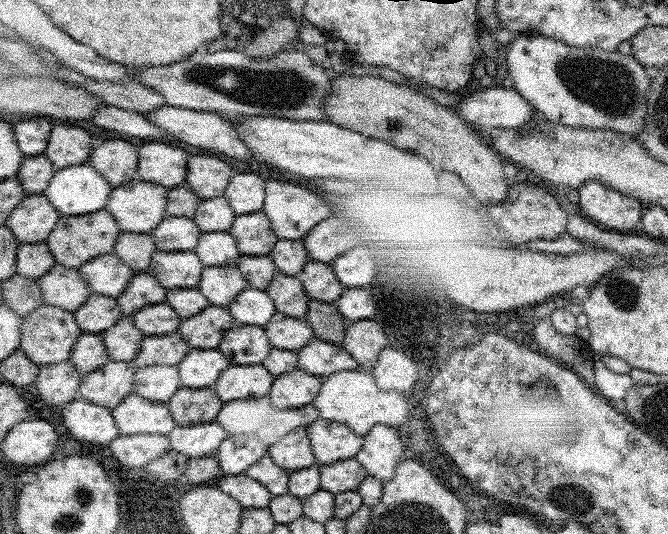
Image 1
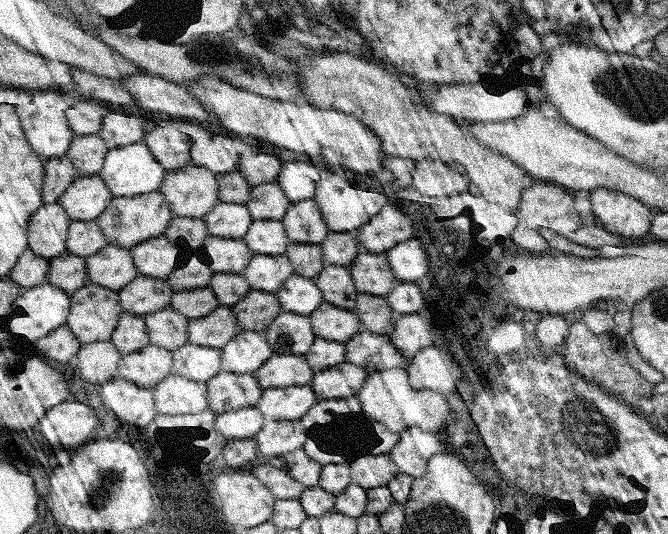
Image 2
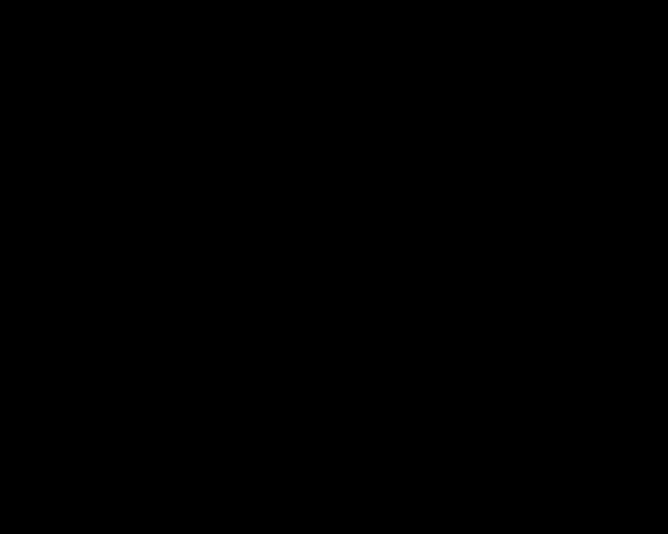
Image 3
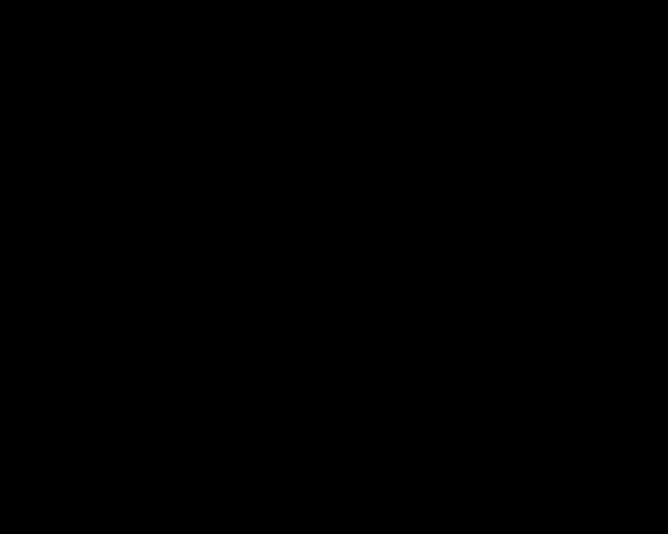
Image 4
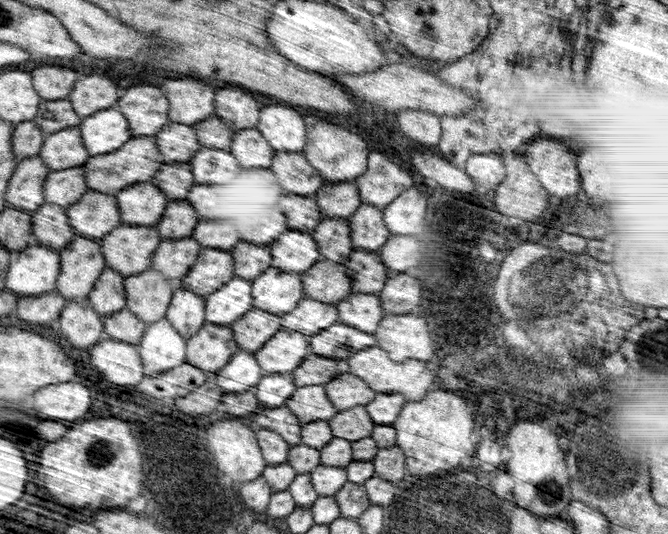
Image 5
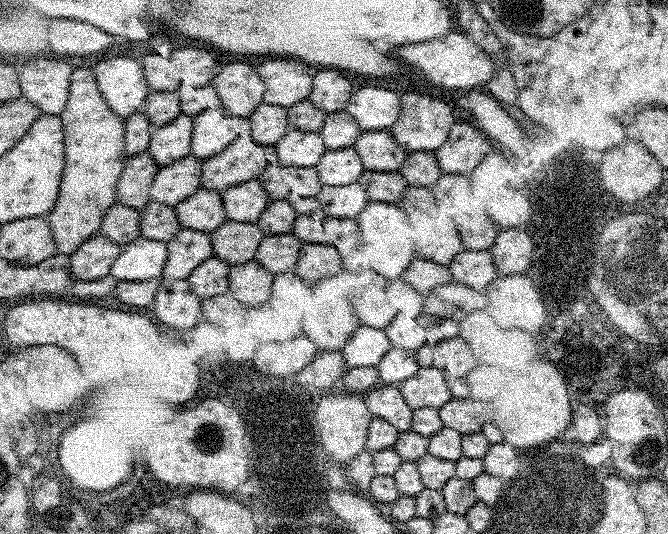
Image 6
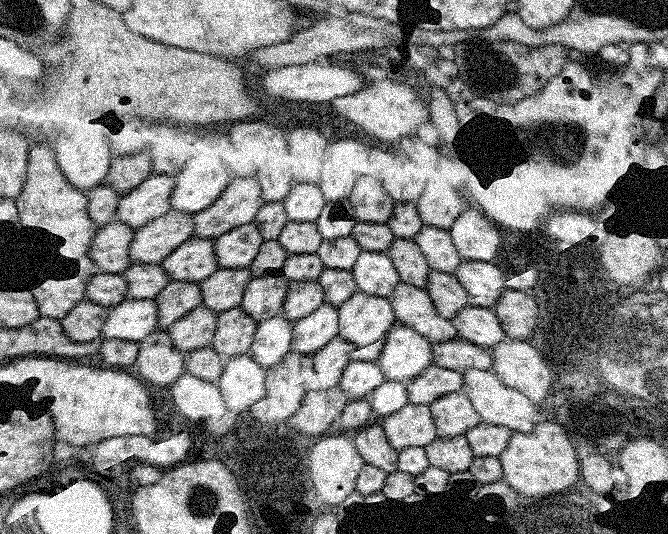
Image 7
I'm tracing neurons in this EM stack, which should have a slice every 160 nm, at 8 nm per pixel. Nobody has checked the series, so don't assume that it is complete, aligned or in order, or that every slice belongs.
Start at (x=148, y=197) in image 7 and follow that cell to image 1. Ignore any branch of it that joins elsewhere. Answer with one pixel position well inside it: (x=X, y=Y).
(x=36, y=219)

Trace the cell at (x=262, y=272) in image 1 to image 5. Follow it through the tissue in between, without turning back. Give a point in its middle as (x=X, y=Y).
(x=302, y=213)

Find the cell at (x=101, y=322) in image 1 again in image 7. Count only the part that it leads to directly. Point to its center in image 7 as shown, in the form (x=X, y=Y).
(x=225, y=289)

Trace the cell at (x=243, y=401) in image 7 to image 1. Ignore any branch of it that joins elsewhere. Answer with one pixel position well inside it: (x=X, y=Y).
(x=136, y=417)

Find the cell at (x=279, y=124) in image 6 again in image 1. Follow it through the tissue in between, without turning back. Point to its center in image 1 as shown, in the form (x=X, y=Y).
(x=141, y=207)

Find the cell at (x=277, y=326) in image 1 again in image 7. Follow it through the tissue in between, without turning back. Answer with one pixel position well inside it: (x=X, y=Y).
(x=414, y=308)

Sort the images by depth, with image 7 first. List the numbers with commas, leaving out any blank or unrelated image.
7, 6, 5, 2, 1

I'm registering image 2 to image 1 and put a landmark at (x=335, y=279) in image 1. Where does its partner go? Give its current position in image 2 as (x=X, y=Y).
(x=372, y=275)

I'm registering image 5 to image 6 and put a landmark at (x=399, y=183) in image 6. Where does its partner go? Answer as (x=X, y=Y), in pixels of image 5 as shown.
(x=328, y=209)

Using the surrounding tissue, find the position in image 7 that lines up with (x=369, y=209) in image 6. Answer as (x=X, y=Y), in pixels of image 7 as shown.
(x=352, y=263)

